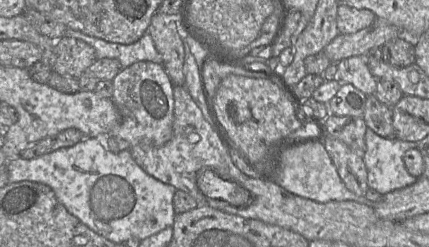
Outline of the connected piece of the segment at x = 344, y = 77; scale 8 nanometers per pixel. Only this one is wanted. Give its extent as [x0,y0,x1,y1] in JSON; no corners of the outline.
[334,56,377,95]

